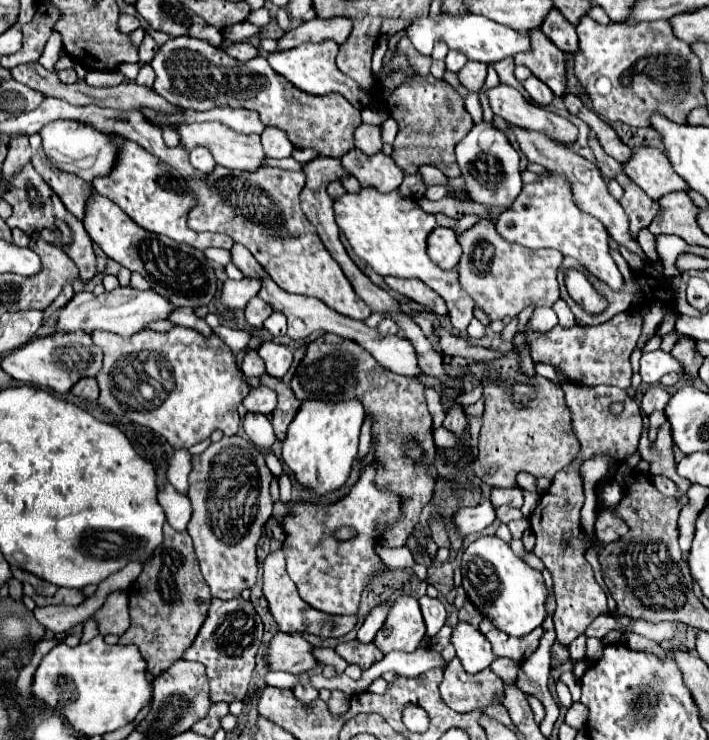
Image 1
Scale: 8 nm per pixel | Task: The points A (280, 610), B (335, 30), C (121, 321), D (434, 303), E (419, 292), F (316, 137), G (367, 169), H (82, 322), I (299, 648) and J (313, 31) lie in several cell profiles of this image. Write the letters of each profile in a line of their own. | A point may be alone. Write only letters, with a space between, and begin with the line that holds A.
A
B J
C H
D E
F
G
I

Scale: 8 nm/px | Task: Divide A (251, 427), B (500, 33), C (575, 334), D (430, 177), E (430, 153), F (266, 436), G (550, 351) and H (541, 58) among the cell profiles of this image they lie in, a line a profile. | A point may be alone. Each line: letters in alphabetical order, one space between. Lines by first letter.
A F
B
C G
D
E
H

